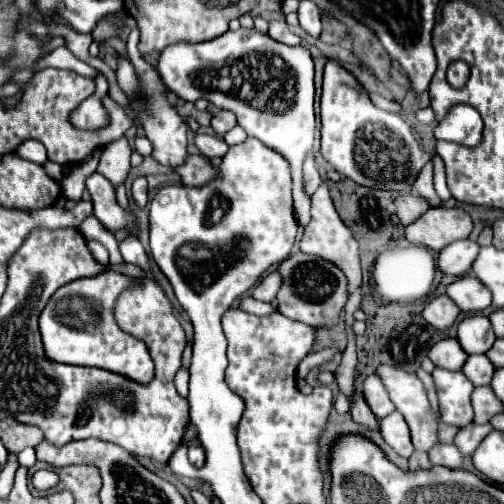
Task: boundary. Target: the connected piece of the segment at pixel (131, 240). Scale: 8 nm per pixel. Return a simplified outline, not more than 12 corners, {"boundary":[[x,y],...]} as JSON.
{"boundary":[[125,236],[119,250],[125,262],[133,262],[143,270],[147,254],[135,236]]}

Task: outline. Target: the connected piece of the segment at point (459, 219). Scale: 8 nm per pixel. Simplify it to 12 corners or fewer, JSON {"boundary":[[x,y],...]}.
{"boundary":[[431,208],[405,228],[407,240],[443,250],[473,230],[461,208]]}

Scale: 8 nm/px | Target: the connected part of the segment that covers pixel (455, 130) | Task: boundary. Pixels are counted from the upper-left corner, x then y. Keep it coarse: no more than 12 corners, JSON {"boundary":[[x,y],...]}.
{"boundary":[[457,104],[434,130],[437,140],[475,148],[483,120]]}

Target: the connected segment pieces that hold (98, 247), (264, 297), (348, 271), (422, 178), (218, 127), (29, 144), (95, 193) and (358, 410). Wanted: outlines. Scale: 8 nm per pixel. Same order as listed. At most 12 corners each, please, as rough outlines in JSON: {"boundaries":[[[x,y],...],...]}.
{"boundaries":[[[97,241],[87,242],[93,258],[103,265],[109,264],[109,254]],[[271,272],[253,288],[251,296],[271,302],[281,276]],[[321,182],[301,252],[343,270],[347,294],[361,286],[357,240]],[[427,164],[413,182],[413,194],[441,206],[433,188],[433,166]],[[221,110],[211,118],[211,128],[223,136],[237,126],[233,112]],[[25,140],[15,154],[23,160],[43,164],[45,146],[39,140]],[[91,174],[85,186],[93,214],[111,232],[137,222],[115,200],[115,188],[101,174]],[[357,392],[351,416],[359,426],[379,430],[379,420]]]}

